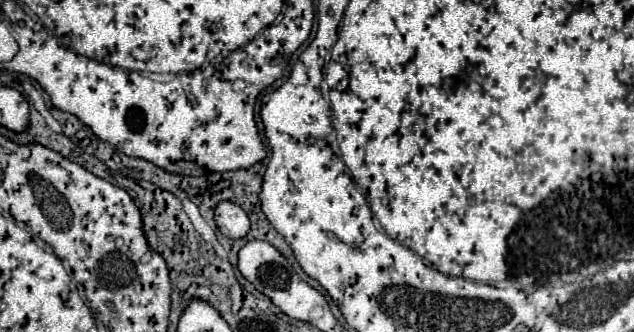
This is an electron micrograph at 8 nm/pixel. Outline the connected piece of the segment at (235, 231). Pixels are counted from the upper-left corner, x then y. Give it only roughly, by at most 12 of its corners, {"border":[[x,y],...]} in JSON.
{"border":[[234,202],[216,206],[216,226],[228,238],[250,232],[248,214]]}

